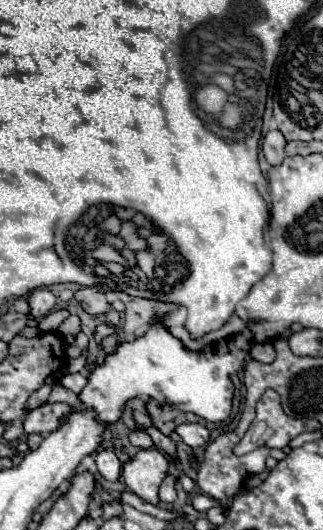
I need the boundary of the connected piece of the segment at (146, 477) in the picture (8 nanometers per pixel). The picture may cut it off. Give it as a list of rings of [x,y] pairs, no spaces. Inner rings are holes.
[[[142,449],[122,465],[122,481],[142,501],[158,505],[158,487],[168,473],[168,459],[158,449]]]

